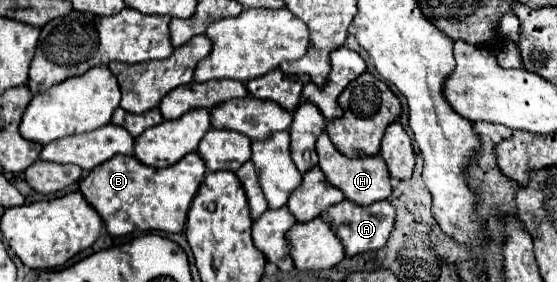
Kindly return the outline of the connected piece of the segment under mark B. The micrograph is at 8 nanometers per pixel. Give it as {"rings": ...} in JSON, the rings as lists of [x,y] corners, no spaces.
{"rings":[[[192,152],[178,164],[168,168],[150,168],[136,156],[114,156],[106,164],[90,170],[80,180],[80,190],[92,208],[100,214],[112,236],[126,236],[136,232],[182,232],[186,226],[190,204],[204,180],[206,166],[202,158]]]}

